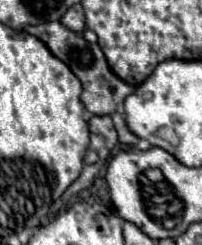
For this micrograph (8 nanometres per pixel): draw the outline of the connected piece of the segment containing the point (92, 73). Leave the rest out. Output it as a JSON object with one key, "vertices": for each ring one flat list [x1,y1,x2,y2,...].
{"vertices":[[48,21,48,23,42,23,42,25,28,25,24,31,30,33,30,35,36,35,38,39,42,39,46,43,46,47,72,69,72,73,82,83,82,95,80,95,80,99,82,99,84,107,90,113,94,113,94,115,112,115,114,111,120,109,120,105,124,103,124,99,134,91,132,85,128,85,126,81,122,81,108,67,106,57,104,57,104,53,102,53,102,49,98,45,88,43,82,35,70,31,60,21]]}

